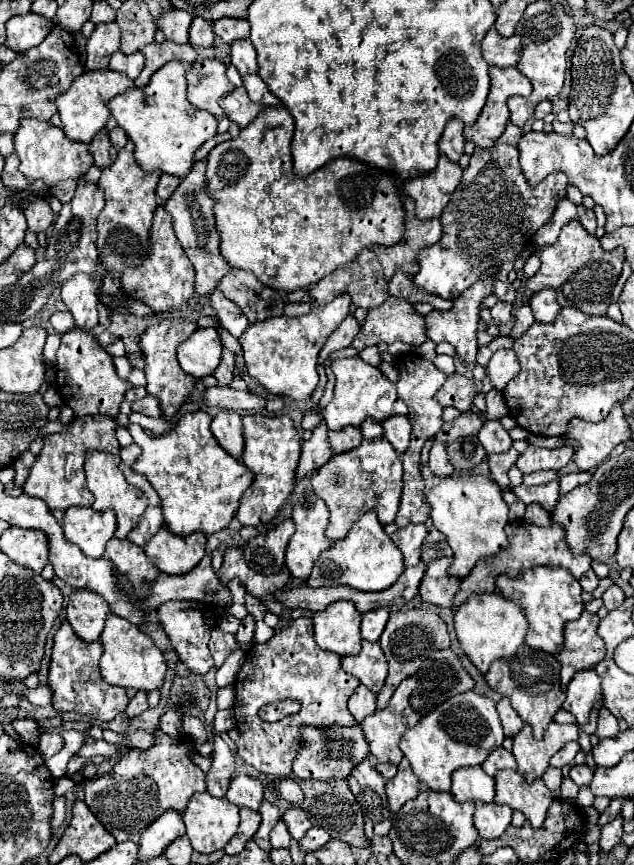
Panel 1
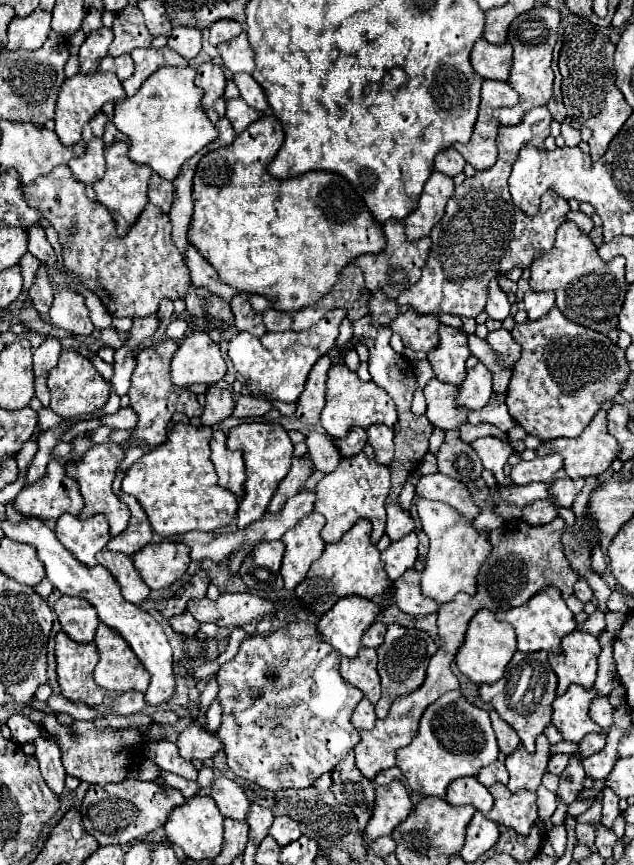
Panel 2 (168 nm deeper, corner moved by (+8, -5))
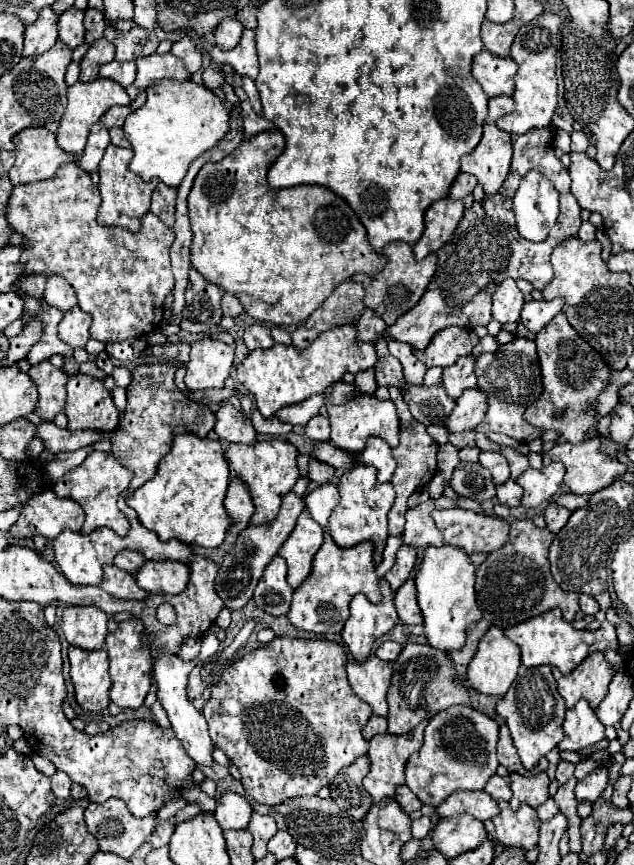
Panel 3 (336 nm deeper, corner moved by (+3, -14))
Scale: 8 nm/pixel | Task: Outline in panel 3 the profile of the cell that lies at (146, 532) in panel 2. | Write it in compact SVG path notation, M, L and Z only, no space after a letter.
M122 550L116 558L114 558L114 566L134 574L142 564L146 562L146 558L142 558L142 554L134 552L134 550Z

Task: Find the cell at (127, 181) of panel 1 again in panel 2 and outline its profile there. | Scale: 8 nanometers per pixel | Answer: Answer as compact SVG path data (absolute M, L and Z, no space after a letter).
M115 141L111 145L105 145L105 159L107 159L107 171L103 175L103 179L99 179L93 189L95 189L95 199L105 205L115 223L117 223L117 233L123 235L125 231L131 229L131 225L137 221L137 217L141 215L141 211L145 209L148 201L148 185L153 171L145 165L137 165L127 157L127 149L129 145L123 141Z

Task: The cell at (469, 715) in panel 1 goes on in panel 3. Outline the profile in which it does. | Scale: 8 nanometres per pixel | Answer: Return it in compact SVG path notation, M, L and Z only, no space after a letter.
M450 706L428 722L422 748L406 762L406 786L428 806L440 806L456 790L482 790L498 768L496 744L498 724L492 718L470 706Z

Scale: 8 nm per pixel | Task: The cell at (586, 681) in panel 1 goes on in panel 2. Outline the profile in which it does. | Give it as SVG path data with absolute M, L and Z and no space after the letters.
M571 685L565 695L553 701L553 725L565 741L579 743L587 733L601 731L601 727L597 727L589 717L589 705L595 695L595 689L581 689L581 685Z

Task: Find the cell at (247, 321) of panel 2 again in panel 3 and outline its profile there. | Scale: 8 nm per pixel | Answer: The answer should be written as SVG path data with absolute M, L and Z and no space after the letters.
M252 324L244 330L244 342L248 346L248 350L256 350L256 348L270 348L274 344L272 336L270 336L270 328L266 324Z

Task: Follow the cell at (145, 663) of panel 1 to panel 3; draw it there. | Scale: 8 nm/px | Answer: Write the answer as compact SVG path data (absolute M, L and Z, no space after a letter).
M126 620L118 626L118 630L110 632L106 636L106 652L110 658L110 700L118 704L120 708L140 708L144 704L144 698L152 686L152 656L148 650L142 650L140 634L144 630L144 624L140 620Z

